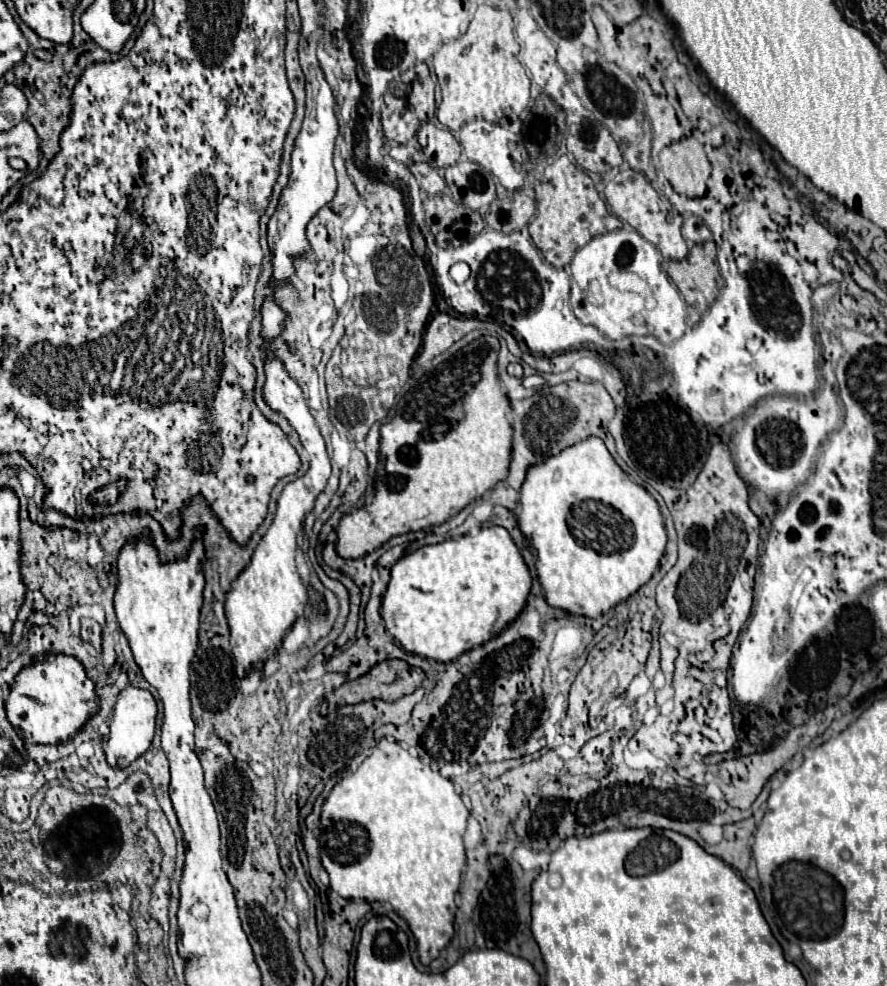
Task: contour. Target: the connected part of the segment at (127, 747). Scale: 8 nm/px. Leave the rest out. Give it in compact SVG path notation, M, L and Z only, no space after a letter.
M129 685L119 693L119 699L113 707L113 715L109 723L109 735L103 745L107 763L113 769L129 767L137 757L141 757L149 749L153 733L155 733L155 715L157 715L157 705L149 691Z

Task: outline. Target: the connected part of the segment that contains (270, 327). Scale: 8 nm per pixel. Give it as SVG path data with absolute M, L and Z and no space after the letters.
M267 299L263 303L263 337L265 337L265 341L273 339L281 331L281 321L285 317L287 317L287 313L271 299Z

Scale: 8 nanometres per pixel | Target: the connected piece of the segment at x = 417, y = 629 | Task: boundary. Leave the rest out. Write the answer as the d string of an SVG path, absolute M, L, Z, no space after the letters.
M483 527L475 533L447 539L437 545L425 545L415 553L401 557L391 569L391 581L381 603L381 615L387 631L405 651L435 661L453 661L461 653L493 639L525 607L531 591L529 569L505 527Z

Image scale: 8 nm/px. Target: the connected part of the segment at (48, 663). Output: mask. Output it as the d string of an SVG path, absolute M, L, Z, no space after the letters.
M51 653L35 657L33 663L19 669L5 697L9 723L17 729L25 743L53 745L73 737L97 711L99 701L93 693L93 683L77 659Z

